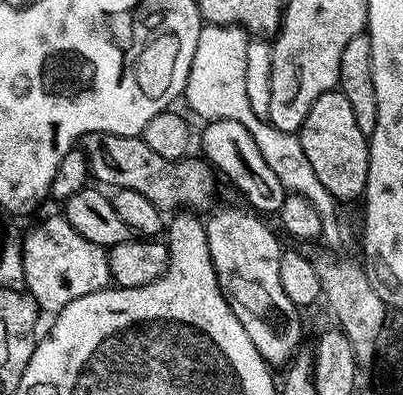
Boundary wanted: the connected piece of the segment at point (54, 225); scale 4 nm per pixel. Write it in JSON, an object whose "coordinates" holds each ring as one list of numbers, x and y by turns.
{"coordinates":[[65,216,46,217,27,237,21,238,25,292,38,304,43,314,56,315,72,299,100,291,111,284,110,255,103,246,88,243,68,223]]}

